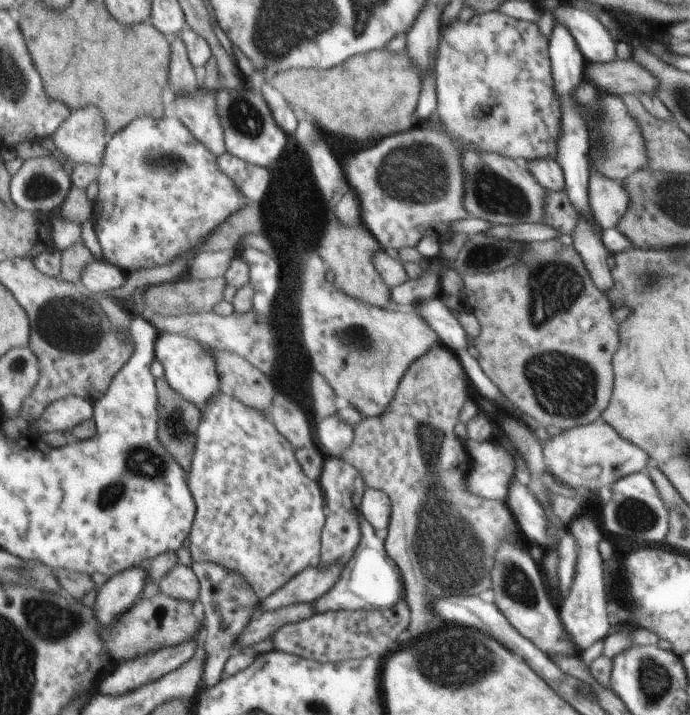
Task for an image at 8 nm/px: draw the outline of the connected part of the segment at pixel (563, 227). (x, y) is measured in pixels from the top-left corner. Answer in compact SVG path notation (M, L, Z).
M546 190L546 224L558 230L560 234L567 234L572 237L576 230L576 214L573 202L566 190Z

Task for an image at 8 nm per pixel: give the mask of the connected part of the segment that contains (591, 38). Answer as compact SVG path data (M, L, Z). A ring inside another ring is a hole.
M558 6L554 10L554 18L562 22L572 36L576 38L576 44L580 46L586 62L612 62L616 58L616 44L610 36L610 32L588 12L582 12L578 8L570 6Z

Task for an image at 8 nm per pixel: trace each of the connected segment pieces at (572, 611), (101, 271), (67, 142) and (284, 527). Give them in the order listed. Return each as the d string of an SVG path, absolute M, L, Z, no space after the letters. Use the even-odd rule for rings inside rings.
M582 514L572 520L567 531L572 534L578 544L578 560L572 586L562 600L559 616L564 626L564 632L572 638L574 646L578 646L580 653L590 648L598 640L605 639L613 631L612 617L610 616L610 603L608 602L608 578L603 558L598 552L600 543L600 530L592 515Z
M94 260L82 281L94 295L101 297L126 284L128 275L128 272L108 261Z
M98 106L74 110L73 117L53 137L67 162L102 167L110 142L107 123Z
M224 392L218 394L218 397L215 397L203 409L204 418L200 426L200 434L198 434L198 448L196 448L196 455L192 458L194 470L192 470L192 476L189 480L198 504L197 521L194 522L193 533L190 537L192 541L190 549L194 562L216 562L216 564L222 564L224 568L228 568L232 572L242 574L244 580L252 586L258 599L267 598L285 586L294 576L321 562L321 538L324 535L325 526L328 524L328 518L324 516L324 506L327 501L320 484L305 475L304 468L296 462L297 458L294 458L292 444L262 416L266 413L262 410L254 410L253 407L246 406L244 402L238 402L238 398L234 398L232 394L225 394Z

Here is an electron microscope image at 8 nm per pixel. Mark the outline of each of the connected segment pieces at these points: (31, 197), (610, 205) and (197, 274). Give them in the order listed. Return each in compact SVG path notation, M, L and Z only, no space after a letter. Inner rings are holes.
M54 155L31 158L24 161L22 167L11 178L10 192L15 206L29 212L52 214L53 210L61 210L73 190L72 176L68 174L63 159Z
M590 166L588 202L594 220L602 229L614 229L629 211L632 196L625 183L604 178L598 170Z
M201 252L189 266L187 277L192 280L213 280L225 276L231 266L231 252Z

